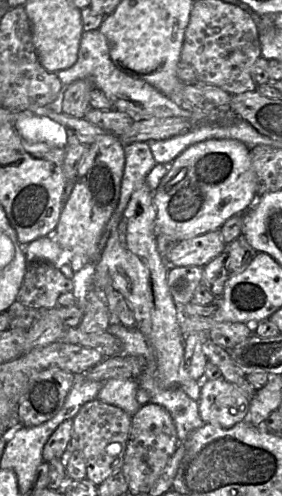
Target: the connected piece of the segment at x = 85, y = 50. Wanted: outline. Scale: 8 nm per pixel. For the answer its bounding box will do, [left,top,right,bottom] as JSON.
[56,29,209,122]

